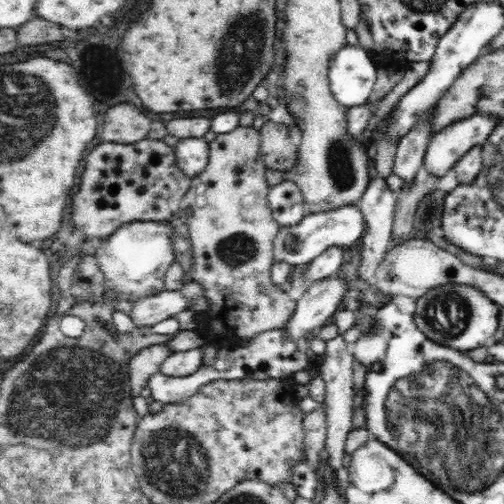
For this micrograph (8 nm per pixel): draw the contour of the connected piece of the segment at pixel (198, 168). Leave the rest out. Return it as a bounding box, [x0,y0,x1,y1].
[175,137,209,177]

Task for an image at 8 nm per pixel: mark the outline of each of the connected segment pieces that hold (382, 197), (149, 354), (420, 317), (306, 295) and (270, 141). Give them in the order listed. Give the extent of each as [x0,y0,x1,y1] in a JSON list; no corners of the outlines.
[[358,176,397,284],[129,344,174,396],[413,283,500,352],[285,275,348,341],[259,121,298,172]]

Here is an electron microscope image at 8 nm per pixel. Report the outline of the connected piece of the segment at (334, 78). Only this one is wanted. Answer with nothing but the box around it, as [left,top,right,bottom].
[328,44,378,109]

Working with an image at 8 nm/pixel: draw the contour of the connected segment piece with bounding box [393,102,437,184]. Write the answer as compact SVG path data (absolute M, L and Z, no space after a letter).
M437 102L432 108L428 108L418 118L418 122L399 140L400 144L398 144L398 152L396 152L394 159L393 172L398 174L407 184L416 178L416 174L424 162L428 141L436 133L432 129L436 106Z

